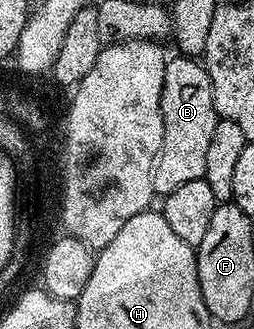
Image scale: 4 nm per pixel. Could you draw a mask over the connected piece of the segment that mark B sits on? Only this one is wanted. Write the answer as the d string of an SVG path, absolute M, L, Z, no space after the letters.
M168 59L161 90L163 145L159 147L155 168L151 171L153 190L159 198L168 196L170 192L177 190L177 186L185 186L185 182L203 179L209 142L213 142L213 130L217 130L219 121L207 69L198 59L178 59Z

